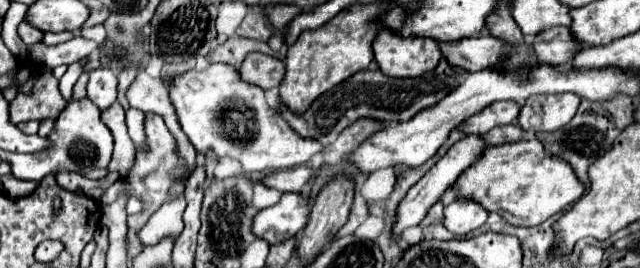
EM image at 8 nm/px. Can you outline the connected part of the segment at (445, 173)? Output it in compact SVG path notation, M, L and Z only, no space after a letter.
M468 135L468 137L464 137L462 141L454 143L454 145L448 149L448 153L446 153L414 187L410 187L410 191L406 193L406 197L398 203L396 221L394 221L394 225L392 225L392 235L400 235L404 229L408 229L408 227L412 227L412 225L418 225L418 223L424 219L424 215L428 213L428 209L444 195L444 191L446 191L448 187L452 187L452 183L458 179L458 175L460 175L466 167L470 167L470 165L480 157L482 149L484 149L484 141L482 141L478 135Z

